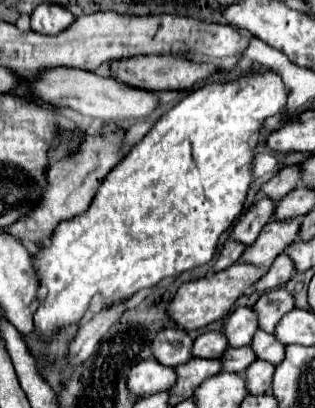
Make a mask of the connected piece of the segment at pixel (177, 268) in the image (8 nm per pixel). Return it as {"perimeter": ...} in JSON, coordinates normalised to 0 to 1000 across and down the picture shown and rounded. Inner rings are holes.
{"perimeter":[[[825,172],[825,176],[768,181],[762,191],[724,196],[724,201],[667,201],[667,206],[603,225],[578,250],[565,250],[552,265],[540,265],[527,279],[514,279],[508,294],[489,304],[489,314],[457,333],[457,343],[438,348],[413,368],[413,377],[375,407],[362,407],[349,417],[349,426],[330,436],[324,456],[311,461],[311,475],[298,480],[286,510],[273,515],[273,525],[254,525],[254,529],[235,529],[210,544],[190,544],[184,564],[171,564],[171,583],[159,583],[159,598],[133,603],[133,613],[108,627],[108,657],[127,676],[127,696],[140,706],[152,706],[146,730],[133,730],[121,760],[108,765],[108,794],[114,794],[114,809],[133,819],[133,828],[159,833],[184,799],[254,789],[260,775],[273,770],[298,721],[324,721],[337,745],[362,745],[362,740],[413,730],[419,721],[432,721],[451,706],[476,706],[476,701],[502,696],[527,676],[565,676],[590,662],[610,662],[610,657],[629,657],[629,652],[667,642],[679,632],[698,574],[711,564],[724,564],[775,515],[781,475],[787,475],[787,461],[800,451],[800,392],[806,392],[800,338],[813,338],[825,328],[832,299],[851,284],[876,284],[908,265],[908,240],[914,240],[914,221],[908,221],[889,181],[870,172]]]}

